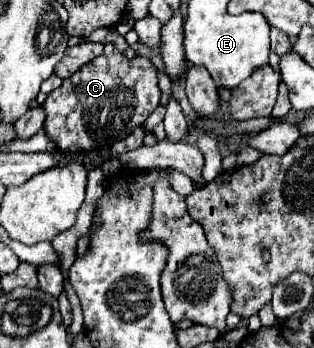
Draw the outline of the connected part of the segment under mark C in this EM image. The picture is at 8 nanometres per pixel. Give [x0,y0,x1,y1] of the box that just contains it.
[42,44,160,150]

